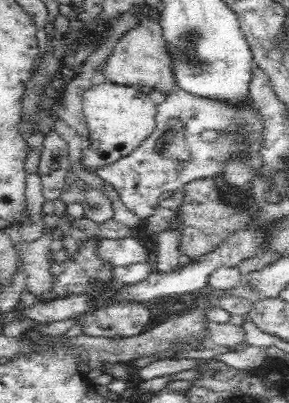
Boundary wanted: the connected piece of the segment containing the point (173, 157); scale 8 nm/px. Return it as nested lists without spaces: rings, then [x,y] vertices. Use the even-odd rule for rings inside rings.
[[[175,87],[174,90],[166,93],[165,101],[156,106],[155,130],[131,154],[97,169],[97,175],[117,190],[119,201],[130,212],[136,214],[140,221],[148,219],[159,207],[159,202],[164,197],[170,195],[177,197],[179,190],[184,189],[188,182],[213,177],[219,178],[222,176],[224,166],[231,161],[249,163],[254,171],[261,168],[260,150],[264,135],[264,122],[260,117],[260,110],[256,107],[250,94],[245,100],[226,102],[226,100],[195,96],[185,92],[182,88]],[[208,130],[217,131],[218,134],[217,138],[211,142],[205,142],[202,139],[203,133]]]

